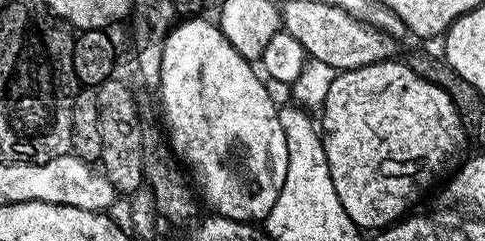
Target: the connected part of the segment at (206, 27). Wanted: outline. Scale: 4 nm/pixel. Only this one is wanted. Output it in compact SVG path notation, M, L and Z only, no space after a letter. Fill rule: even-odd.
M190 16L171 26L170 34L164 40L160 80L162 82L160 87L160 94L162 94L162 118L166 121L164 130L168 135L170 149L181 159L185 169L192 175L193 181L196 183L204 202L204 197L206 197L207 204L211 206L209 209L215 214L223 214L226 218L240 220L241 222L257 223L259 220L266 219L268 212L272 212L272 204L276 204L278 190L284 188L284 176L286 175L286 166L288 165L288 148L284 140L284 128L282 127L282 115L279 107L275 106L272 96L268 96L268 88L265 81L260 77L259 71L255 69L247 58L240 56L240 52L236 52L236 48L232 48L232 44L228 44L224 32L211 19L209 22L206 16Z

